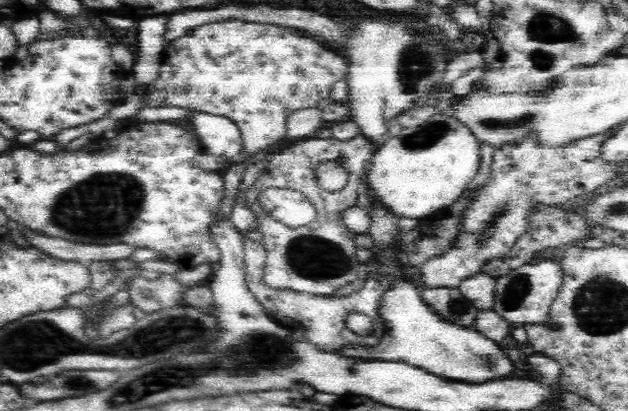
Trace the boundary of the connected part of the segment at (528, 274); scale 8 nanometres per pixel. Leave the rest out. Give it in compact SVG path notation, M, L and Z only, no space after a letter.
M535 259L531 263L516 267L507 275L497 280L495 285L495 305L493 310L503 317L504 321L511 323L527 323L527 325L548 324L554 328L549 319L552 301L559 293L560 284L563 283L563 266L559 259Z

